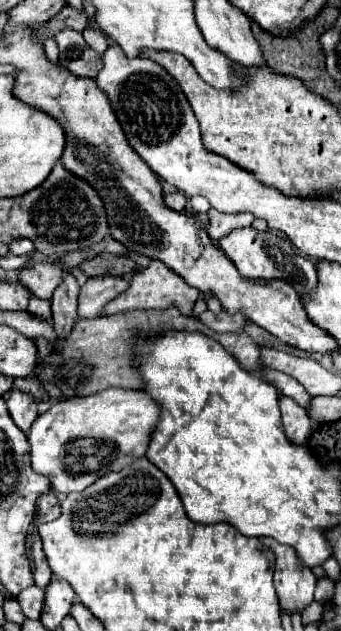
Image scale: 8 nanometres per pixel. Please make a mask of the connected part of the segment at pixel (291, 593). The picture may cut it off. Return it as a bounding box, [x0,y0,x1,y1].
[261,537,317,613]

